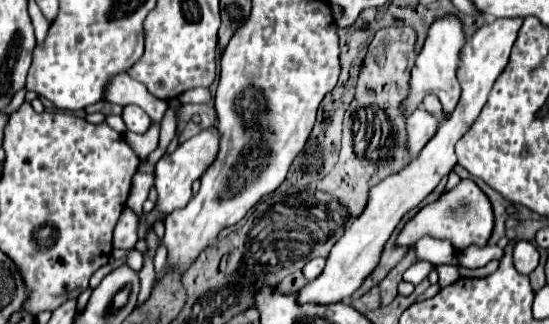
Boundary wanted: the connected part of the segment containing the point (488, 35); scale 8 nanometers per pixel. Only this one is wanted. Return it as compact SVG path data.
M496 19L494 23L480 27L468 39L466 47L462 49L460 65L456 71L458 83L462 87L462 95L460 95L460 103L458 103L456 111L448 119L440 121L438 133L428 141L428 145L422 149L422 153L410 165L406 165L398 175L390 175L388 179L384 179L382 183L378 183L370 189L370 199L368 199L364 213L346 229L342 239L332 247L322 275L298 291L300 303L330 305L330 303L344 301L344 297L348 301L352 297L352 293L364 283L364 279L376 269L380 255L382 255L382 249L388 243L394 229L398 227L398 223L402 221L402 217L408 211L412 211L414 207L418 207L424 201L424 197L428 197L434 191L434 187L440 183L440 179L454 169L454 165L456 165L454 145L480 115L480 111L492 91L494 81L498 79L498 75L502 73L502 69L508 63L508 55L510 55L510 49L518 37L520 27L522 27L522 19Z

